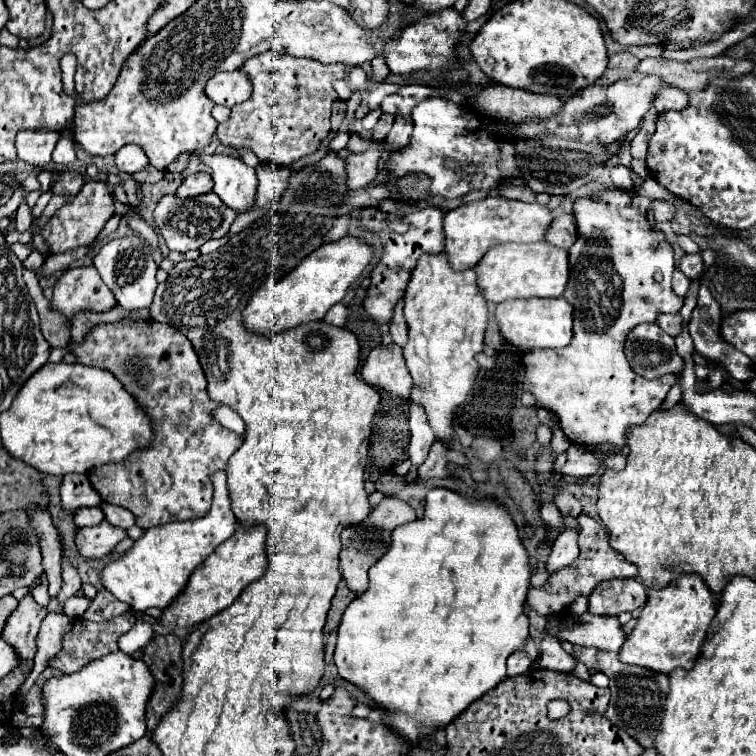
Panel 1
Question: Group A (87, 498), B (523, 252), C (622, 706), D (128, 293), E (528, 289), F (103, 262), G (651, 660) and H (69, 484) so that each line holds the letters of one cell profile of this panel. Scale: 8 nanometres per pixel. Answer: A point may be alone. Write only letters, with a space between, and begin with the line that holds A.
A H
B E
C
D F
G

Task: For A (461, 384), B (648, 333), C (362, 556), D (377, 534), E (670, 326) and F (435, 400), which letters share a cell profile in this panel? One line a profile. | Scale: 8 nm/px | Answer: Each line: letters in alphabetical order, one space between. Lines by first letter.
A F
B
C D
E

